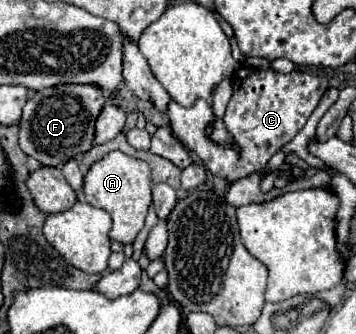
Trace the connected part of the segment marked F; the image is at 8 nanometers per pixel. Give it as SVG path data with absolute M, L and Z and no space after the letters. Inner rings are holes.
M61 84L35 92L25 108L19 122L19 146L27 156L41 160L45 166L65 164L69 158L87 152L93 146L95 120L105 104L105 96L97 86L83 84Z

